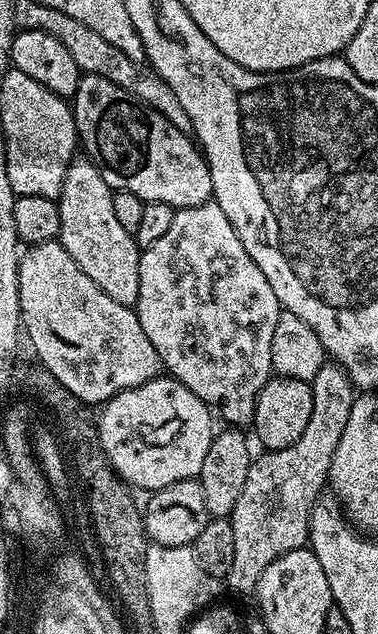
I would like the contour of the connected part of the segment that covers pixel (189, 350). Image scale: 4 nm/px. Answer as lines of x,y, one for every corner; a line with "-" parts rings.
215,201
206,202
200,206
184,206
176,209
173,216
173,225
165,231
165,236
161,240
149,244
139,256
139,283
137,284
137,300
133,307
135,315
141,320
141,332
149,336
149,344
157,348
162,369
172,378
176,378
193,396
197,396
206,402
208,406
223,413
224,423
235,428
247,428
255,421
255,405
257,396
261,392
263,385
268,378
272,377
271,349
273,348
273,328
277,328
277,316
281,309
277,296
273,296
273,288
269,288
269,280
265,280
265,272
253,264
253,256
245,252
245,244
237,236
233,224
229,224
229,216
221,212
221,208

